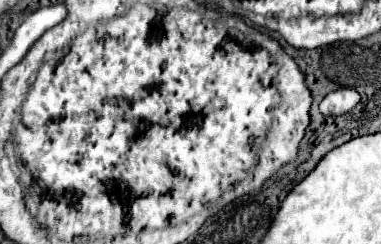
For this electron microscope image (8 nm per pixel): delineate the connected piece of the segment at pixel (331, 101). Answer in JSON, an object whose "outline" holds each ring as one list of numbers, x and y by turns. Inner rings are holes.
{"outline":[[340,87,332,93,328,93,322,103,320,103,320,111,324,115,342,115,348,113,356,103,360,101,360,95,356,89,348,89,348,87]]}

